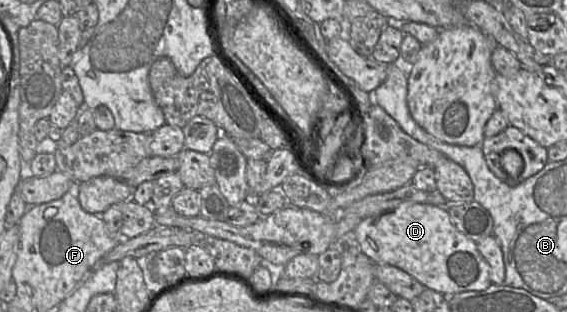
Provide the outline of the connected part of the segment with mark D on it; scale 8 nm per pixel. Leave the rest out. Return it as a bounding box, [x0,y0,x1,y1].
[353,202,492,296]

